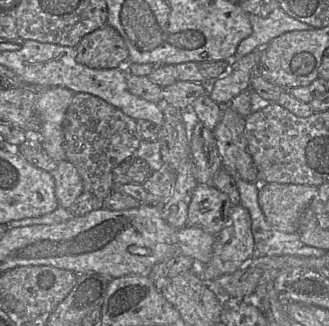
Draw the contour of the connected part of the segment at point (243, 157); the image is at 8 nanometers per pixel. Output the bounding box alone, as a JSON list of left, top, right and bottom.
[213,106,258,183]

